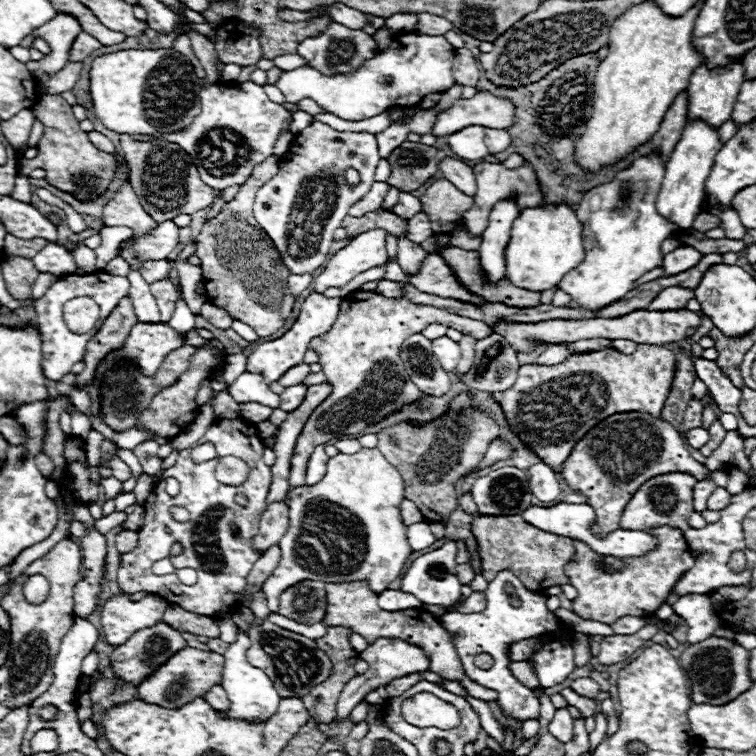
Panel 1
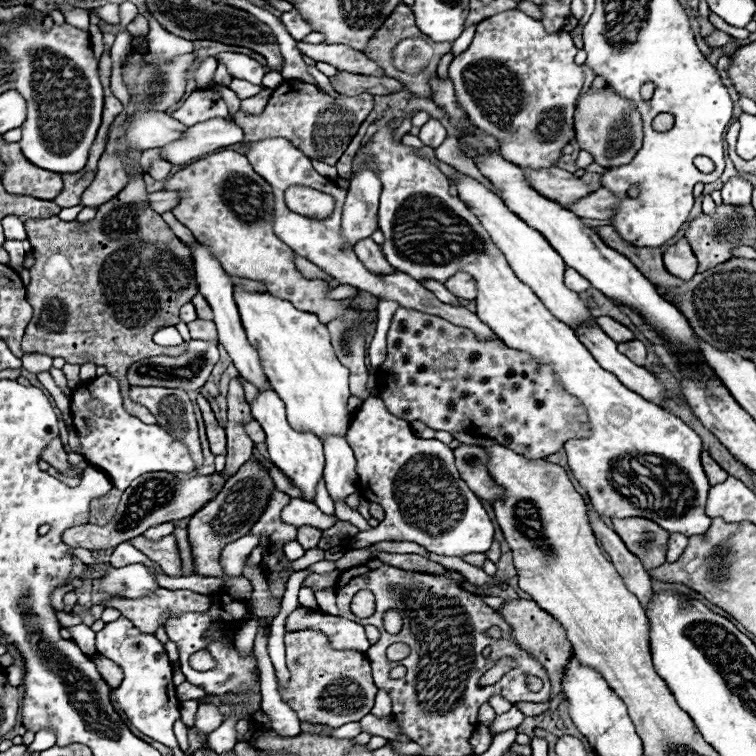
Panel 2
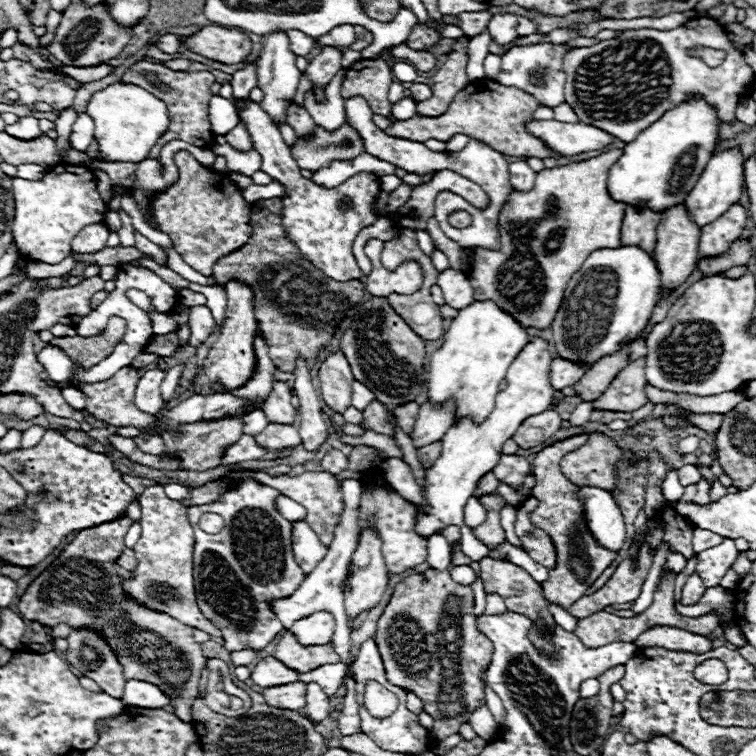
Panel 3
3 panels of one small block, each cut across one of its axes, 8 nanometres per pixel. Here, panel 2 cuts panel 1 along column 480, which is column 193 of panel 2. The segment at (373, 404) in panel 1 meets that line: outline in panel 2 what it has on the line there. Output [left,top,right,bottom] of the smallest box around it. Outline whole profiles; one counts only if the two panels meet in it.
[188,320,216,342]

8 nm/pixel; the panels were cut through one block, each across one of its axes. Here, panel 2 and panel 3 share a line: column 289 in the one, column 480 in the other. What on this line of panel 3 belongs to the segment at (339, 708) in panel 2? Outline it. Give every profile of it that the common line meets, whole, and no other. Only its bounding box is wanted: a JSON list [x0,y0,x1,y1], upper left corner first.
[374,568,494,740]

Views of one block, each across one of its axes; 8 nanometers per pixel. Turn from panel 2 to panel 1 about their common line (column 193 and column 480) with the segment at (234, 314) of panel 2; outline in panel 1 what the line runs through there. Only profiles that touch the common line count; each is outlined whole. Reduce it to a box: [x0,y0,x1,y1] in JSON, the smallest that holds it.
[478,198,520,282]

